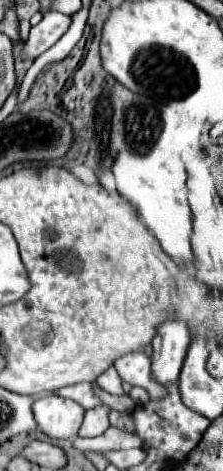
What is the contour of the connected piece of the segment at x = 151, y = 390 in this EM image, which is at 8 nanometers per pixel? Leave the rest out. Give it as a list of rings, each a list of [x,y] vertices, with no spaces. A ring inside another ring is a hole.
[[[133,351],[115,361],[117,373],[121,373],[121,379],[143,387],[151,397],[163,397],[165,389],[153,379],[151,373],[151,357],[145,351]]]

